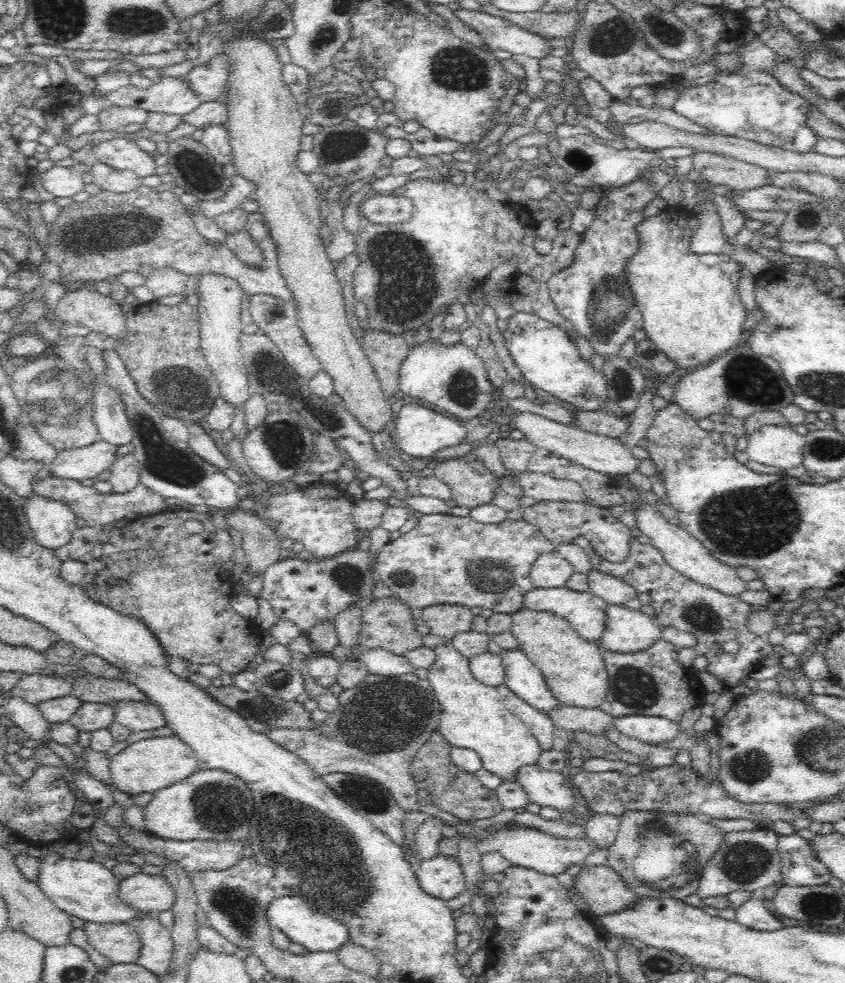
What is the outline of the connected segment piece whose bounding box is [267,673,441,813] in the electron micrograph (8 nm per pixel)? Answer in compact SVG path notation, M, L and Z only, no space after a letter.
M414 673L403 674L400 676L393 677L381 677L376 675L368 675L362 682L359 682L356 686L351 689L344 689L341 694L337 696L338 701L340 702L339 708L330 714L322 724L318 724L314 728L308 730L300 730L298 728L285 728L285 729L272 729L267 732L267 735L274 741L276 744L283 746L286 750L296 754L298 758L305 760L308 763L308 766L312 767L312 770L316 771L316 774L320 776L326 776L327 774L348 774L354 775L355 777L362 777L367 779L372 779L377 783L380 783L382 786L388 787L388 790L393 794L394 800L408 813L420 812L420 805L418 805L418 795L416 791L419 789L415 780L413 779L411 773L411 764L412 761L416 758L417 750L420 750L420 747L423 744L426 744L434 732L438 731L439 721L441 716L440 705L438 705L438 700L434 696L434 691L432 690L429 680L426 678L418 678Z

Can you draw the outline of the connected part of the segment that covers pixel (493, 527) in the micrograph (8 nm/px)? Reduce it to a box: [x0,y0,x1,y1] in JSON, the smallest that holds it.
[376,515,555,615]

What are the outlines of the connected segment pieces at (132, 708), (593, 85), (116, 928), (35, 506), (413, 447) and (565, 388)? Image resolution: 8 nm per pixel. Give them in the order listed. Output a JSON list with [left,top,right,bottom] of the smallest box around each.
[[113,701,164,732],[580,78,615,125],[84,922,141,964],[24,494,77,550],[392,399,467,458],[503,312,609,411]]

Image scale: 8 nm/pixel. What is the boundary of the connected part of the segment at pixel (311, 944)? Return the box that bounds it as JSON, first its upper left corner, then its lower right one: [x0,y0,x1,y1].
[266,896,348,953]

